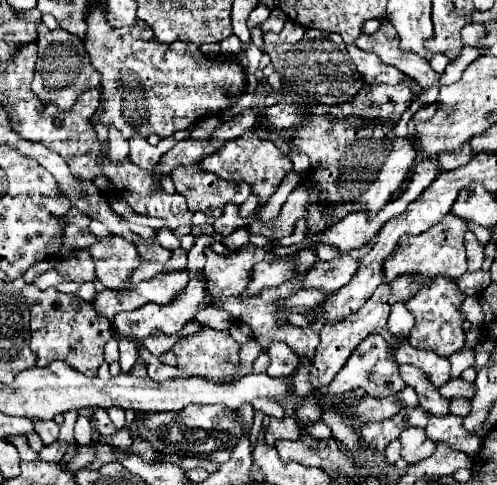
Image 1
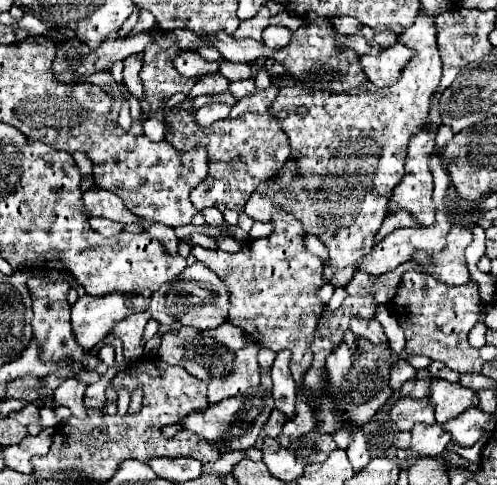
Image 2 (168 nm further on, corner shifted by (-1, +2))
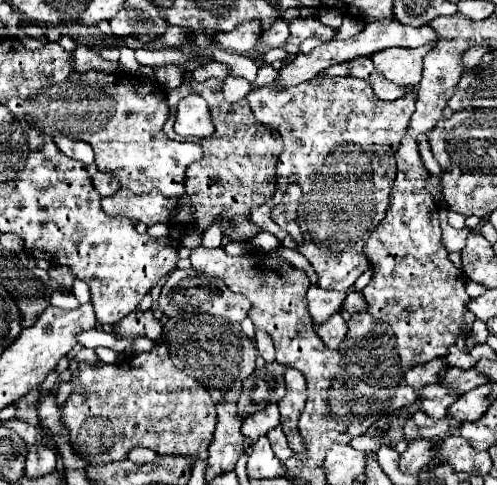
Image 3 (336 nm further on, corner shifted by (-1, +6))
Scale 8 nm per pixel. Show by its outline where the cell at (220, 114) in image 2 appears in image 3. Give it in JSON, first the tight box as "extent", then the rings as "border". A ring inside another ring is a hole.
{"extent":[225,77,251,103],"border":[[[239,77],[225,79],[225,99],[229,103],[237,103],[239,99],[243,99],[249,89],[251,89],[251,83],[247,79],[239,79]]]}

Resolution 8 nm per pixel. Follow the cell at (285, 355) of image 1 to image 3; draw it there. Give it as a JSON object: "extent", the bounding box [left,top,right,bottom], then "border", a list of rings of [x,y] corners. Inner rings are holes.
{"extent":[277,367,307,455],"border":[[[287,367],[285,369],[285,385],[287,385],[287,393],[277,403],[279,411],[281,411],[281,427],[287,435],[287,441],[291,445],[291,449],[301,455],[303,453],[303,443],[301,443],[297,423],[299,423],[301,409],[303,409],[305,399],[307,399],[307,395],[305,395],[305,377],[297,369]]]}

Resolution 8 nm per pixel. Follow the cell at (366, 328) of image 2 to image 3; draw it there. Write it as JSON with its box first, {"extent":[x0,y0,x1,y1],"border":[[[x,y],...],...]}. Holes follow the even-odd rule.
{"extent":[345,291,365,315],"border":[[[349,291],[347,293],[347,299],[345,299],[345,309],[353,315],[353,313],[361,313],[365,311],[365,299],[359,295],[359,293],[353,293]]]}

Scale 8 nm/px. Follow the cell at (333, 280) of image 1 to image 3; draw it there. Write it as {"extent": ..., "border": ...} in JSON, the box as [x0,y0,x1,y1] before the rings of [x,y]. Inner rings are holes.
{"extent":[439,209,471,251],"border":[[[441,209],[439,211],[439,221],[441,221],[441,229],[443,229],[443,245],[447,251],[461,251],[465,247],[465,239],[467,235],[471,233],[471,229],[453,229],[449,223],[447,223],[447,211]]]}

